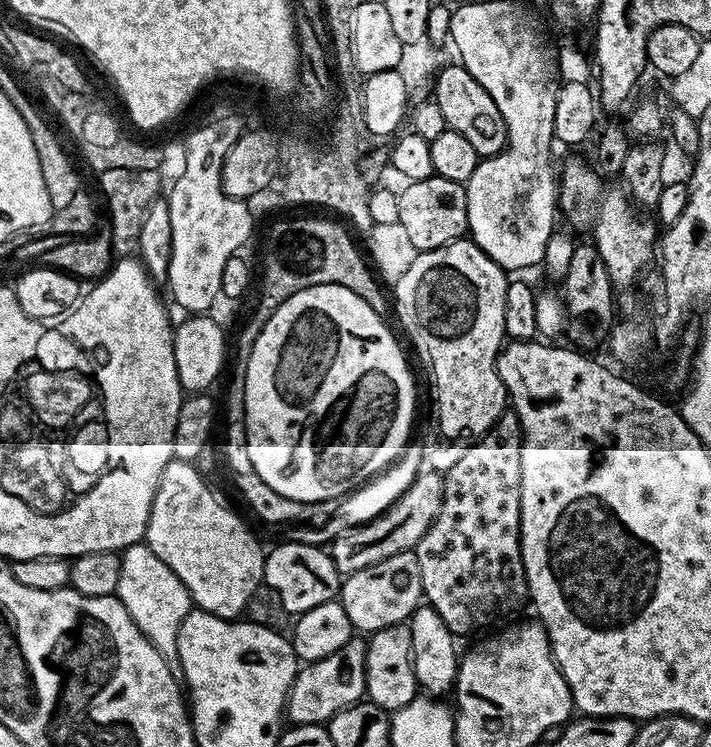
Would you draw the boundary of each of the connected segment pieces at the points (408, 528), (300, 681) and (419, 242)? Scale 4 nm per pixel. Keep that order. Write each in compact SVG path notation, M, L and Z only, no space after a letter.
M421 470L416 473L412 485L375 520L370 520L366 524L357 524L356 527L349 528L341 536L337 536L331 541L330 555L341 577L354 574L366 566L374 566L374 562L382 562L382 558L413 551L422 534L430 530L442 506L443 493L444 482L441 473Z
M359 639L348 640L346 646L342 646L342 650L334 650L330 658L305 663L297 671L296 680L286 697L286 716L293 725L327 725L334 714L365 699L368 645L363 639Z
M433 175L430 178L426 178L425 180L413 180L411 182L405 183L403 185L404 189L399 189L398 195L398 214L400 215L399 224L406 230L407 237L413 242L416 247L417 253L421 252L429 252L430 250L434 250L435 248L441 248L442 246L446 246L450 242L454 242L455 240L461 239L468 232L468 207L466 206L466 194L468 193L467 187L463 184L459 184L458 182L450 182L450 178L442 178L438 175Z

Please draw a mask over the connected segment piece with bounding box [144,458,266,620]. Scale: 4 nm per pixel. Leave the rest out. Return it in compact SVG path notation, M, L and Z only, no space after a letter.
M174 458L162 470L144 540L148 549L178 574L199 611L234 620L247 609L250 594L264 584L266 552L260 549L255 534L212 493L196 467Z

